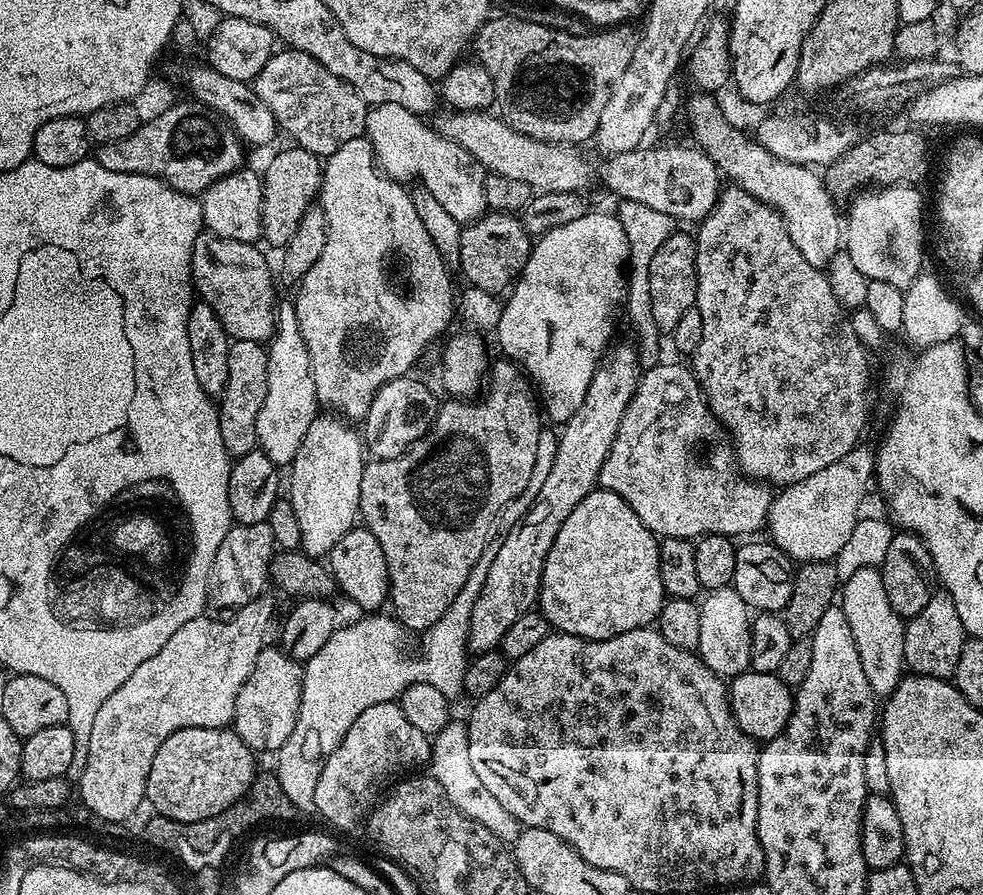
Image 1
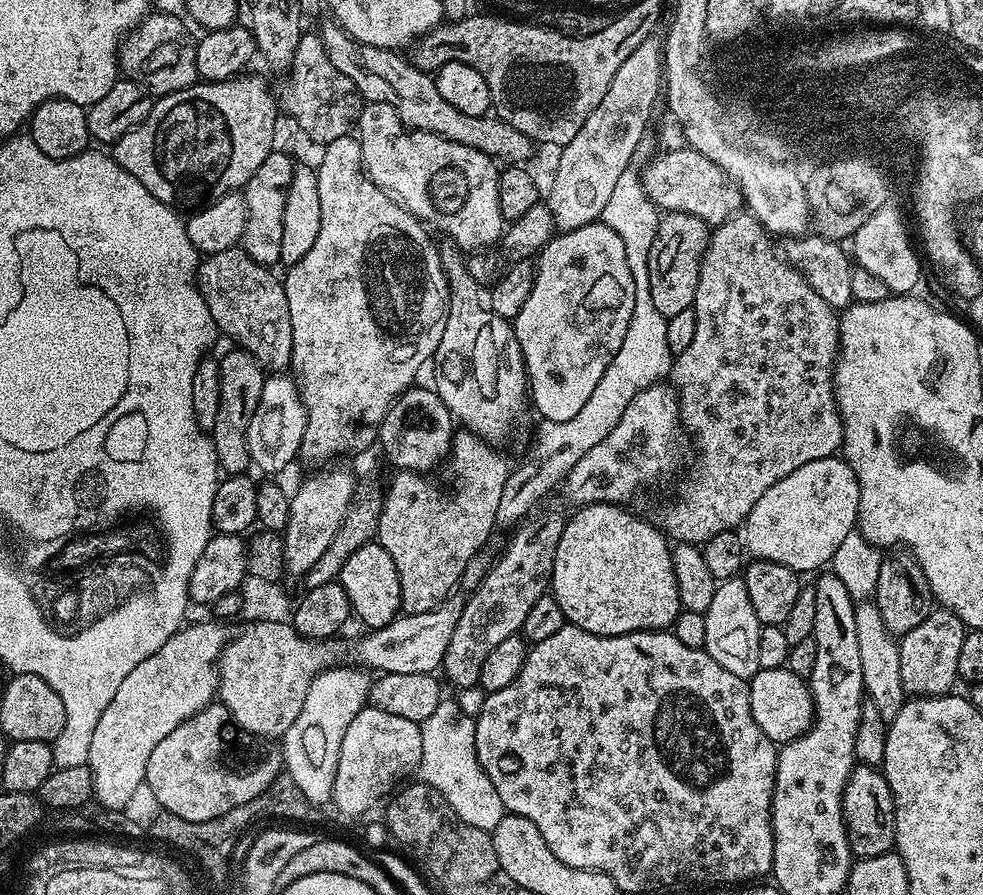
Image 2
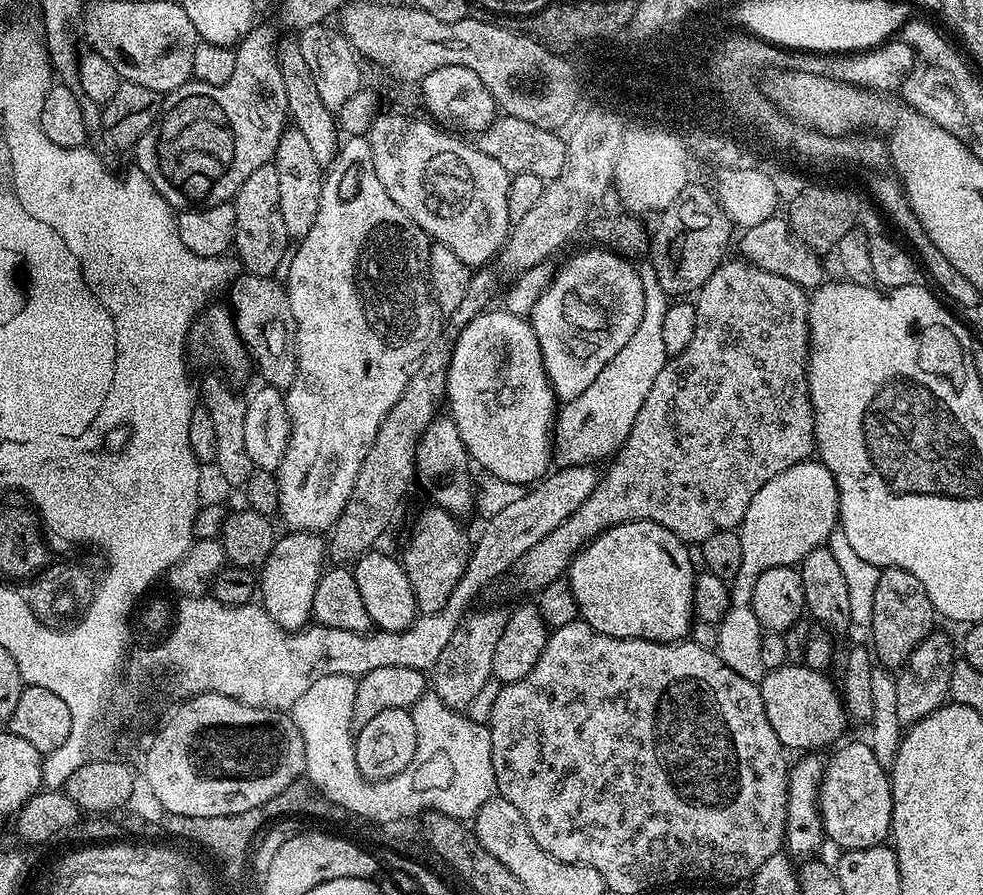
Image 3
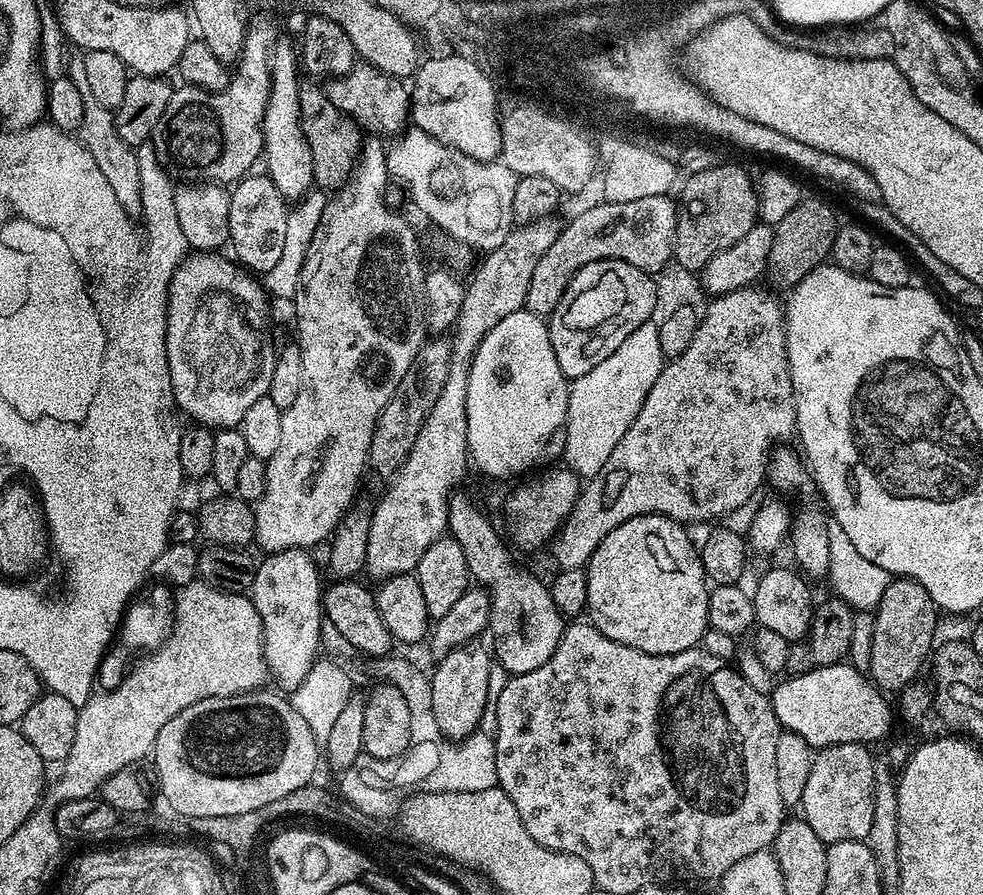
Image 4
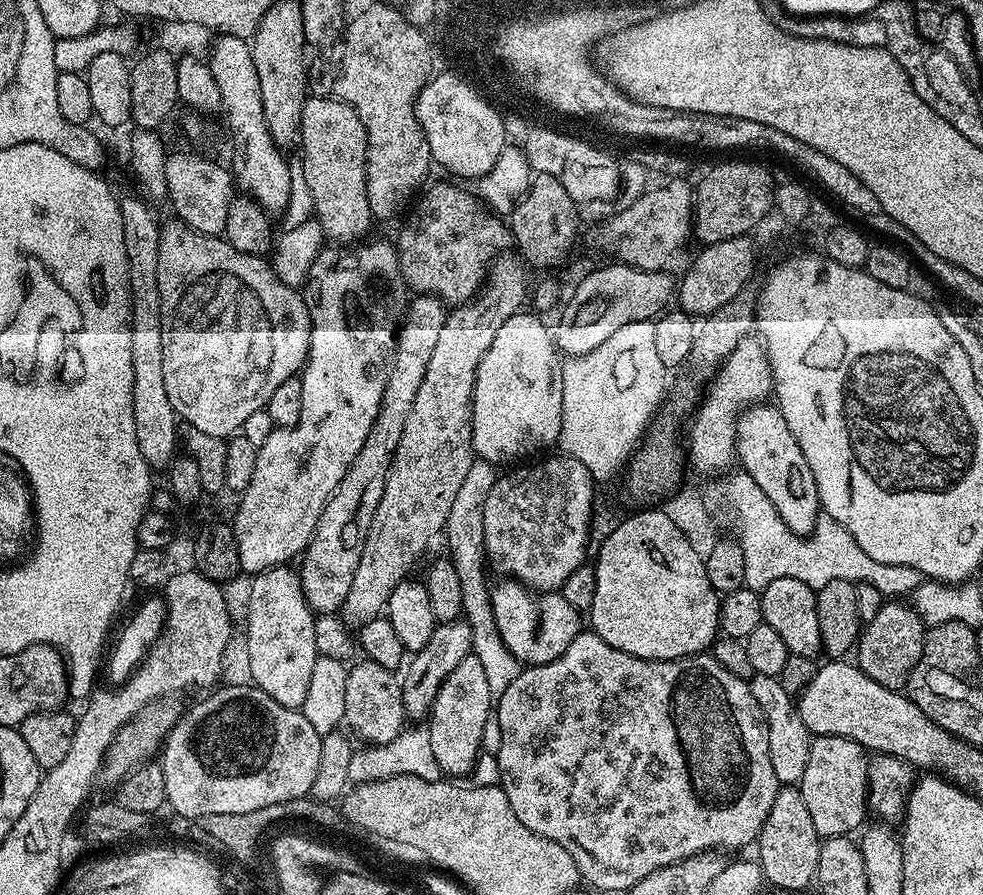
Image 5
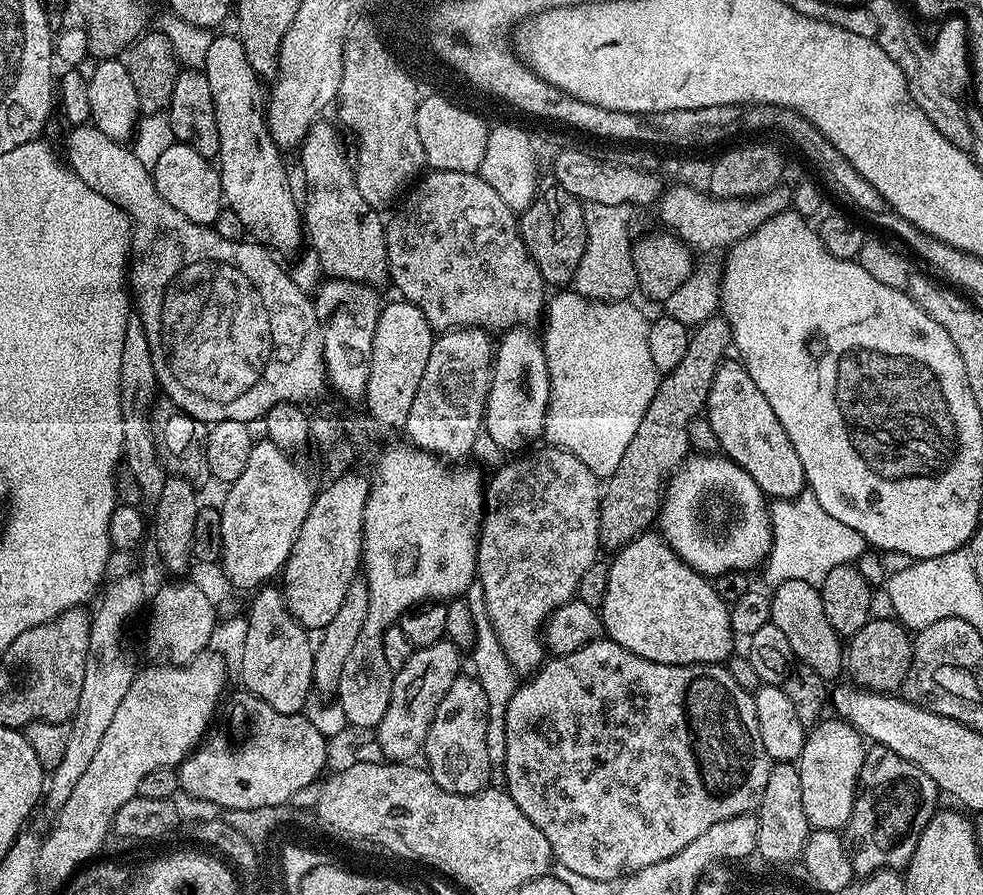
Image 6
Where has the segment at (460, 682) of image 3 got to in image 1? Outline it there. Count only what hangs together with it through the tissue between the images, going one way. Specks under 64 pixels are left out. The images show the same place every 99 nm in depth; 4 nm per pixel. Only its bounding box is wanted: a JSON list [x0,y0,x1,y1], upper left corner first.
[469,344,642,653]

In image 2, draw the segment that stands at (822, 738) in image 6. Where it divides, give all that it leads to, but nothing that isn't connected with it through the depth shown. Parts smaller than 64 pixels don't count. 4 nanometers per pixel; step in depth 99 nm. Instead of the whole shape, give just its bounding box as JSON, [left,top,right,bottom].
[842,763,896,858]

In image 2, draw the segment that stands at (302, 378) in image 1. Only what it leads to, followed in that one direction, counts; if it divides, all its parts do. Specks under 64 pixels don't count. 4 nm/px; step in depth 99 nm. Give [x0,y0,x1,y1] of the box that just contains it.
[248,374,306,474]

